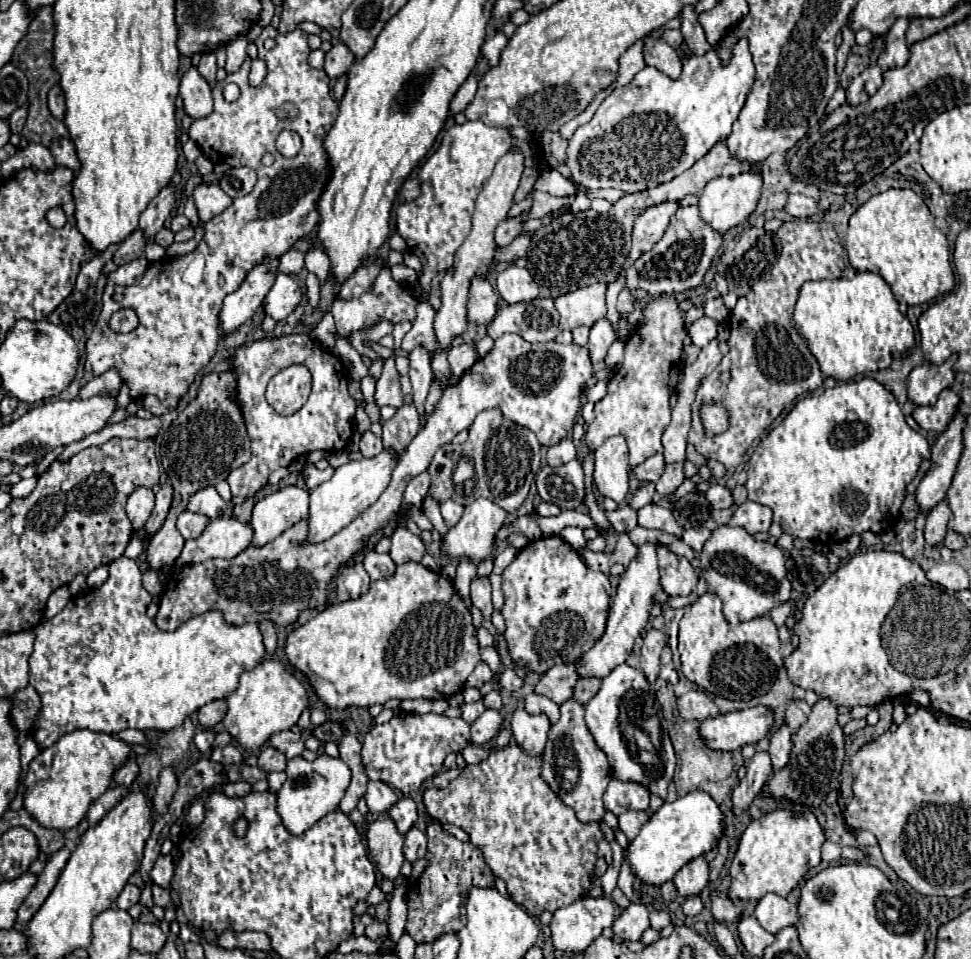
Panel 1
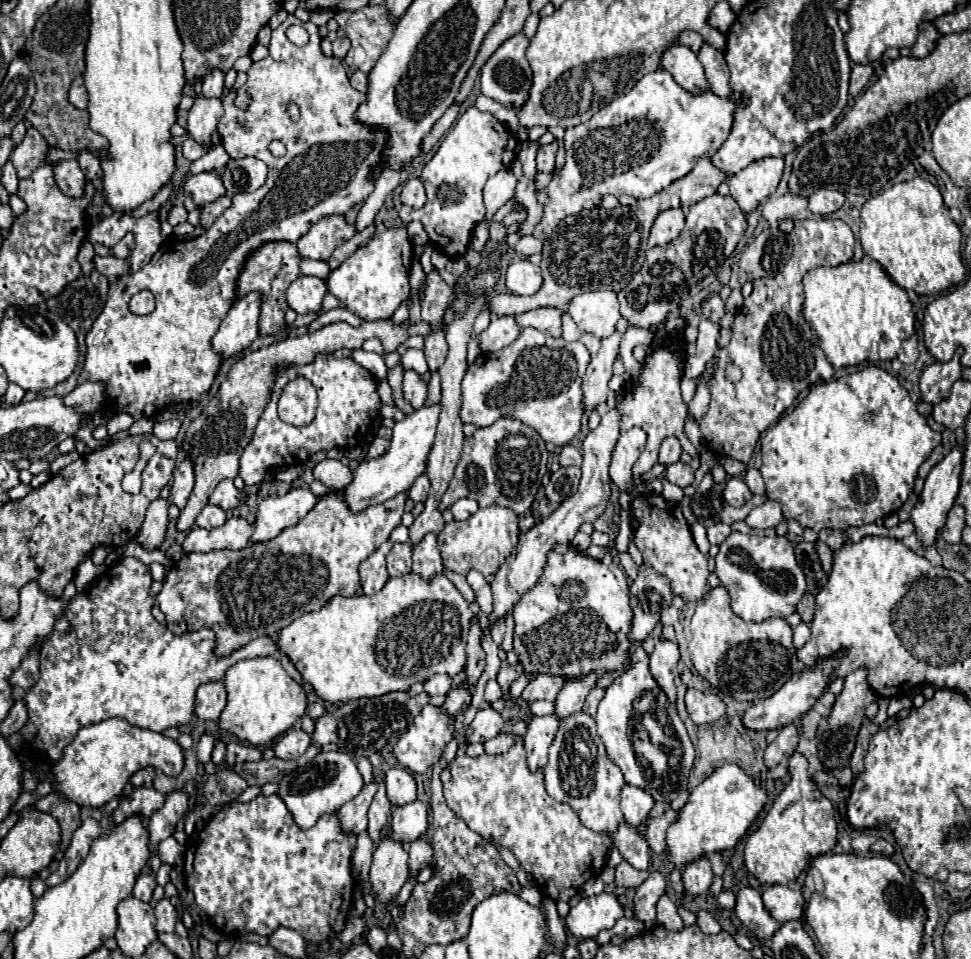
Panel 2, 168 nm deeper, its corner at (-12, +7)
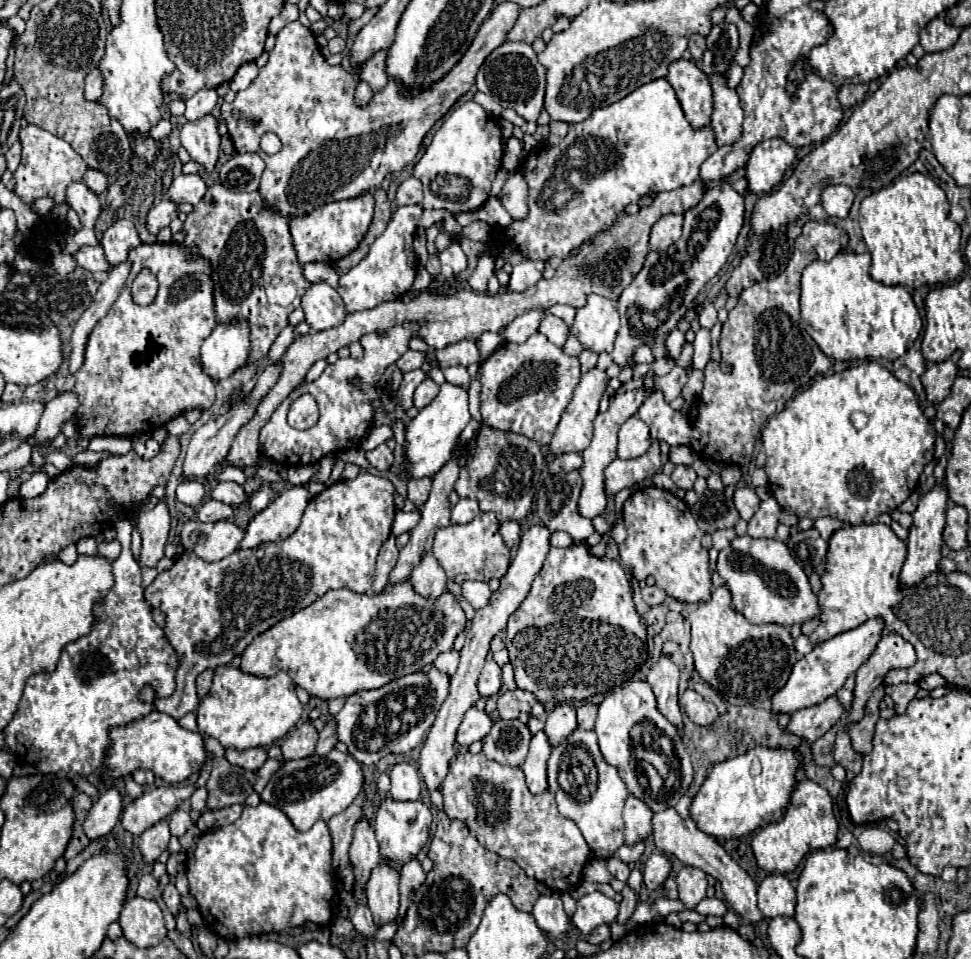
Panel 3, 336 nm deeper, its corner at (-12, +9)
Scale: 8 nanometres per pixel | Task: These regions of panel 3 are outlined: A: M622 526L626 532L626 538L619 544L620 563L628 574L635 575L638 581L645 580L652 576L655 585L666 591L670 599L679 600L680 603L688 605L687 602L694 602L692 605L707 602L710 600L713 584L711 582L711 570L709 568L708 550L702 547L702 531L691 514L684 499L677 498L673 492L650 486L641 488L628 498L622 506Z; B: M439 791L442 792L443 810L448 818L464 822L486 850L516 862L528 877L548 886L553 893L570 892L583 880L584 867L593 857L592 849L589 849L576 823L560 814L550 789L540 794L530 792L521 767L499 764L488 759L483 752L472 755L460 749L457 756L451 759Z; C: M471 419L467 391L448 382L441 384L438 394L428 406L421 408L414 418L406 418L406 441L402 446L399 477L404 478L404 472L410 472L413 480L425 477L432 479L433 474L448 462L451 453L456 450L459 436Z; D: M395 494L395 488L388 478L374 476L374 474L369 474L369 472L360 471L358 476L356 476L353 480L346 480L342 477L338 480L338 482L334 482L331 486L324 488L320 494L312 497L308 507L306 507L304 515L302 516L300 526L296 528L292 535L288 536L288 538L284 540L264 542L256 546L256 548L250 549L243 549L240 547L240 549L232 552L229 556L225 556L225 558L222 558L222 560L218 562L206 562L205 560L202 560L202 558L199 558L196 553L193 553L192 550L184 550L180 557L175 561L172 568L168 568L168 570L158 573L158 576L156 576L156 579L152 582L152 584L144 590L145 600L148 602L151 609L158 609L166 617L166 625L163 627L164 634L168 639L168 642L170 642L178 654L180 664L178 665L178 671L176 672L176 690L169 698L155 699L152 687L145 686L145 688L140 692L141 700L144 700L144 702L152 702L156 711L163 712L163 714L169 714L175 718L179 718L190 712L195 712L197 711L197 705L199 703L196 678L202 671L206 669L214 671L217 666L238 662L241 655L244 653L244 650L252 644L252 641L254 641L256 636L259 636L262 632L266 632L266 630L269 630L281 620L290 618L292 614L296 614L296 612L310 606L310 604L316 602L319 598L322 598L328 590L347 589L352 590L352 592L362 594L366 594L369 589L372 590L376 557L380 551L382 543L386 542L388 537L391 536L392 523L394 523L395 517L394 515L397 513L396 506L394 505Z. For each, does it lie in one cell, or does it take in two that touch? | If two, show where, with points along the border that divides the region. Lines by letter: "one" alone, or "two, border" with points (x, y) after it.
A: one
B: one
C: one
D: one

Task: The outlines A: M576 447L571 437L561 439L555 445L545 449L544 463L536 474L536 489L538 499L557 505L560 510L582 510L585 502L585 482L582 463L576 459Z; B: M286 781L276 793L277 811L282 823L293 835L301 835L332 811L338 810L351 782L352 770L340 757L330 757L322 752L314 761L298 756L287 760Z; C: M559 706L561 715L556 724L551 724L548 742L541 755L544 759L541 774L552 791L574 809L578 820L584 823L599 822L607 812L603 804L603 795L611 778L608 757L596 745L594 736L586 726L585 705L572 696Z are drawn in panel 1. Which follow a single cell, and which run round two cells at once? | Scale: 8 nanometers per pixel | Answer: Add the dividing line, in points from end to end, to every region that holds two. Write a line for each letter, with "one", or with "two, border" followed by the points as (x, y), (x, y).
A: two, border (575, 458), (555, 466), (547, 464), (545, 461)
B: one
C: one

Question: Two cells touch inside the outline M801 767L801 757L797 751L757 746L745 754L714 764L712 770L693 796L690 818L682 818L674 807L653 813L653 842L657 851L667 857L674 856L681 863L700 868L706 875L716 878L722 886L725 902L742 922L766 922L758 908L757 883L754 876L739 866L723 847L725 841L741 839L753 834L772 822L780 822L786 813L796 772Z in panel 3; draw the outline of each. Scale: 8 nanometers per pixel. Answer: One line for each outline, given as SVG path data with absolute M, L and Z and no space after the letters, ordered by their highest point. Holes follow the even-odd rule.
M757 746L745 754L714 764L693 796L690 818L698 830L723 844L731 839L753 834L772 822L780 822L786 813L796 772L801 767L797 751Z
M674 807L653 813L651 835L657 851L663 852L667 857L674 856L684 865L700 868L706 875L716 878L722 886L721 892L726 897L724 903L740 916L744 924L747 925L747 922L754 924L760 920L766 922L764 914L758 908L757 883L754 876L742 869L739 863L728 855L719 841L698 830L692 818L682 818Z

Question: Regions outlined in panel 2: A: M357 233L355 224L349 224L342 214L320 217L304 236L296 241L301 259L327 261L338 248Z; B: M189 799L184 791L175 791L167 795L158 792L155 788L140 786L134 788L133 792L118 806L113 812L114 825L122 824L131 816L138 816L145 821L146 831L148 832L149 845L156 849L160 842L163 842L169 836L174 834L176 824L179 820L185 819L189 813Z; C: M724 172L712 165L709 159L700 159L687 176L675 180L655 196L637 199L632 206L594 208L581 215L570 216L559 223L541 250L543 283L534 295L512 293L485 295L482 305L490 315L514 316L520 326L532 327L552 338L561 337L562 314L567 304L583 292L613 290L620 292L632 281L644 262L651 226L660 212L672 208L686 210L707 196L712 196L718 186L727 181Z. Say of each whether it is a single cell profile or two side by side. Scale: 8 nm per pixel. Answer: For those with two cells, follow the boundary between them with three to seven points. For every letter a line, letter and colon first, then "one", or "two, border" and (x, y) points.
A: one
B: two, border (166, 795), (164, 803), (146, 821)
C: two, border (563, 310), (558, 307), (546, 306), (524, 311), (514, 316)

